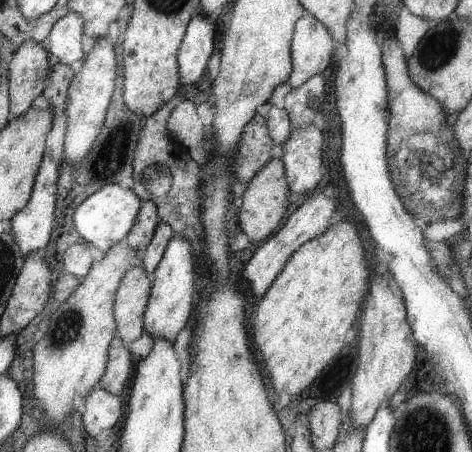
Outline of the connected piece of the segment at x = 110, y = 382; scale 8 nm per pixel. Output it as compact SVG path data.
M115 337L111 343L109 364L102 382L99 383L99 388L119 396L127 388L127 384L131 380L131 372L133 372L131 354L123 346L122 337Z

